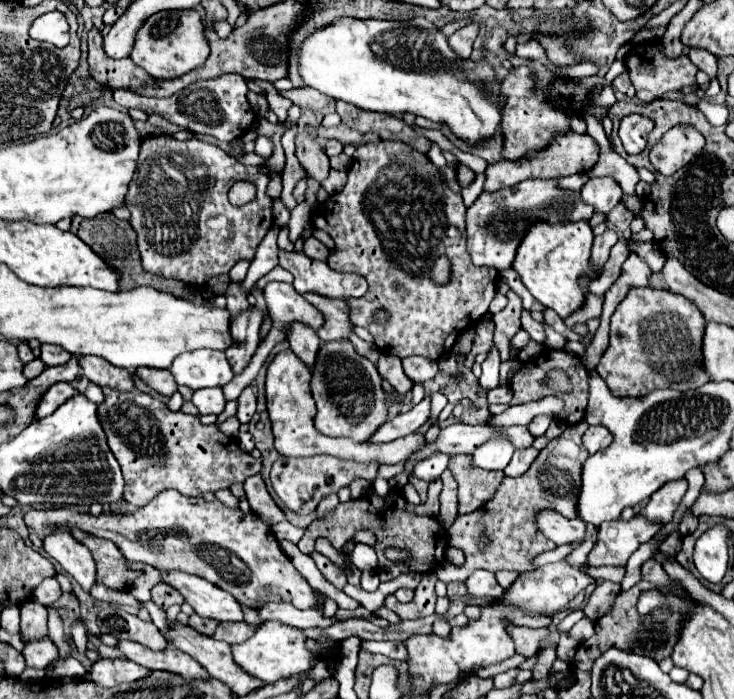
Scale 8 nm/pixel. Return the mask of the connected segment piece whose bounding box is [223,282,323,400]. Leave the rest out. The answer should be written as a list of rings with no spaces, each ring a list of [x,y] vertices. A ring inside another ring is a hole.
[[[269,282],[265,288],[263,288],[263,298],[265,298],[265,304],[267,304],[267,312],[269,312],[269,316],[271,316],[271,322],[273,322],[273,326],[271,326],[271,330],[269,330],[269,334],[259,342],[259,348],[257,348],[257,352],[255,352],[255,356],[253,356],[253,360],[249,362],[249,366],[245,368],[245,372],[243,374],[239,374],[239,376],[235,376],[229,384],[225,384],[223,386],[223,392],[225,392],[225,400],[237,400],[239,398],[239,394],[241,394],[241,390],[247,386],[247,384],[251,384],[253,382],[253,378],[257,376],[257,372],[259,372],[259,368],[263,366],[263,362],[265,362],[265,358],[269,356],[269,352],[273,350],[273,346],[279,342],[279,340],[283,340],[283,328],[289,324],[289,322],[293,322],[293,320],[299,320],[299,322],[305,322],[305,324],[309,324],[311,328],[319,328],[321,324],[323,324],[323,316],[321,316],[321,312],[317,312],[317,308],[313,308],[291,284],[285,284],[285,282]]]

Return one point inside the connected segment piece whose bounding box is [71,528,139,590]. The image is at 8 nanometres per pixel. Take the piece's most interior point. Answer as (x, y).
(111, 571)

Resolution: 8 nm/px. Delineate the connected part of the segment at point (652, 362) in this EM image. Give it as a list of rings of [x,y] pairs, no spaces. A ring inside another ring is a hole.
[[[631,288],[611,316],[609,346],[595,370],[607,382],[613,396],[635,398],[655,388],[675,388],[681,392],[697,388],[709,382],[709,378],[699,372],[705,324],[697,306],[683,296],[653,288]],[[657,350],[669,352],[659,354]]]

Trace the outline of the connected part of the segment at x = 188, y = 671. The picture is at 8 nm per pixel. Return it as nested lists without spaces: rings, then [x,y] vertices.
[[[119,640],[115,646],[125,658],[137,662],[143,668],[149,670],[167,670],[167,672],[177,672],[185,676],[185,680],[195,680],[195,678],[209,678],[209,674],[197,664],[193,658],[189,658],[185,652],[179,652],[177,648],[165,648],[161,652],[153,652],[137,642],[131,640]]]

